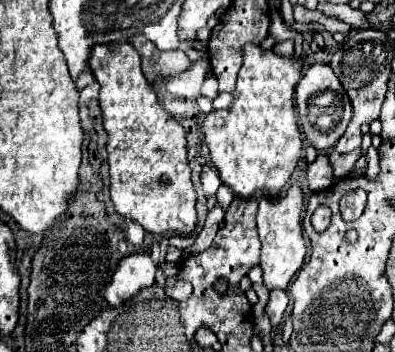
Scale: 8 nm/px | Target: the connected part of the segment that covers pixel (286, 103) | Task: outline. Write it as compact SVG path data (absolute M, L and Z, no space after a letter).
M244 44L242 56L244 64L238 72L234 100L228 108L214 110L204 118L202 136L222 184L230 186L234 194L250 198L256 192L270 192L276 196L292 176L302 154L294 92L302 78L304 60L262 50L258 44Z

